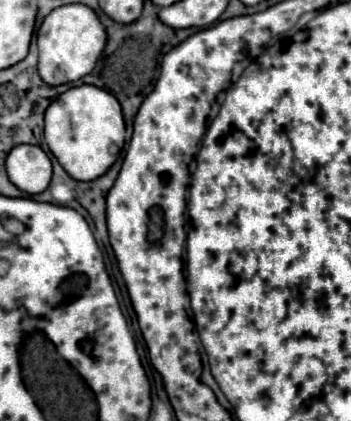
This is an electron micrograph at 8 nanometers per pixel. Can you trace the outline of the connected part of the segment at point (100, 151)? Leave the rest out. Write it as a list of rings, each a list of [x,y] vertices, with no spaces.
[[[94,85],[72,87],[56,97],[56,101],[46,109],[44,137],[50,151],[70,177],[78,181],[94,181],[110,169],[124,147],[124,119],[120,103],[110,91]]]

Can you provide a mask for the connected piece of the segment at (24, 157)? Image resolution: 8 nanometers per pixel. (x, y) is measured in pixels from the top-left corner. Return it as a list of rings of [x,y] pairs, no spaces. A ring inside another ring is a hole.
[[[16,145],[6,159],[6,171],[10,181],[30,193],[42,193],[52,179],[52,163],[38,145]]]

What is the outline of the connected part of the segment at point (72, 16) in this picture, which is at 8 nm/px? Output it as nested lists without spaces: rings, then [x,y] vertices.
[[[82,3],[62,5],[54,9],[38,29],[38,51],[40,51],[40,77],[48,81],[48,85],[62,85],[70,81],[78,81],[88,75],[96,61],[100,59],[106,47],[106,27],[100,23],[98,15]]]

